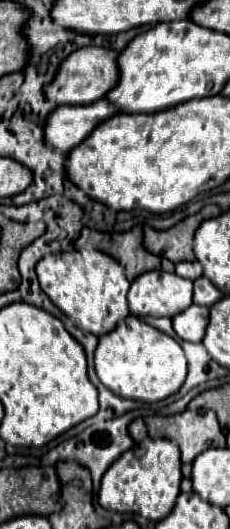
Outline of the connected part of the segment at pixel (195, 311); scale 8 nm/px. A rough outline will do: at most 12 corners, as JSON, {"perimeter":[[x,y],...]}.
{"perimeter":[[190,305],[174,319],[180,339],[200,343],[208,307]]}

